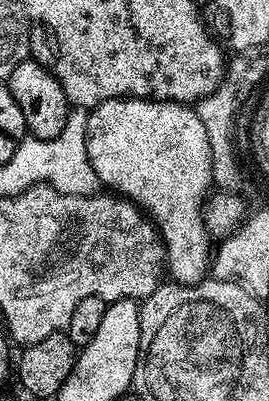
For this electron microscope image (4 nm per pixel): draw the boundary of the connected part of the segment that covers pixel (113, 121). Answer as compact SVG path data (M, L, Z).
M141 97L105 101L89 110L86 151L99 182L133 201L154 222L166 249L164 265L169 276L171 273L179 285L199 285L207 280L212 238L206 231L203 206L213 186L212 149L197 108Z

